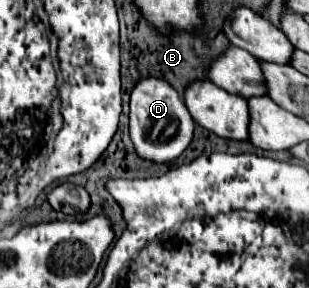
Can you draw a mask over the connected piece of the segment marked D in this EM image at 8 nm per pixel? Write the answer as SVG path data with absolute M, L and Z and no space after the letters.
M143 77L143 81L135 83L129 99L129 131L139 157L155 163L177 159L191 143L193 129L195 123L185 103L181 101L181 95L171 89L167 81L159 81L157 77Z

